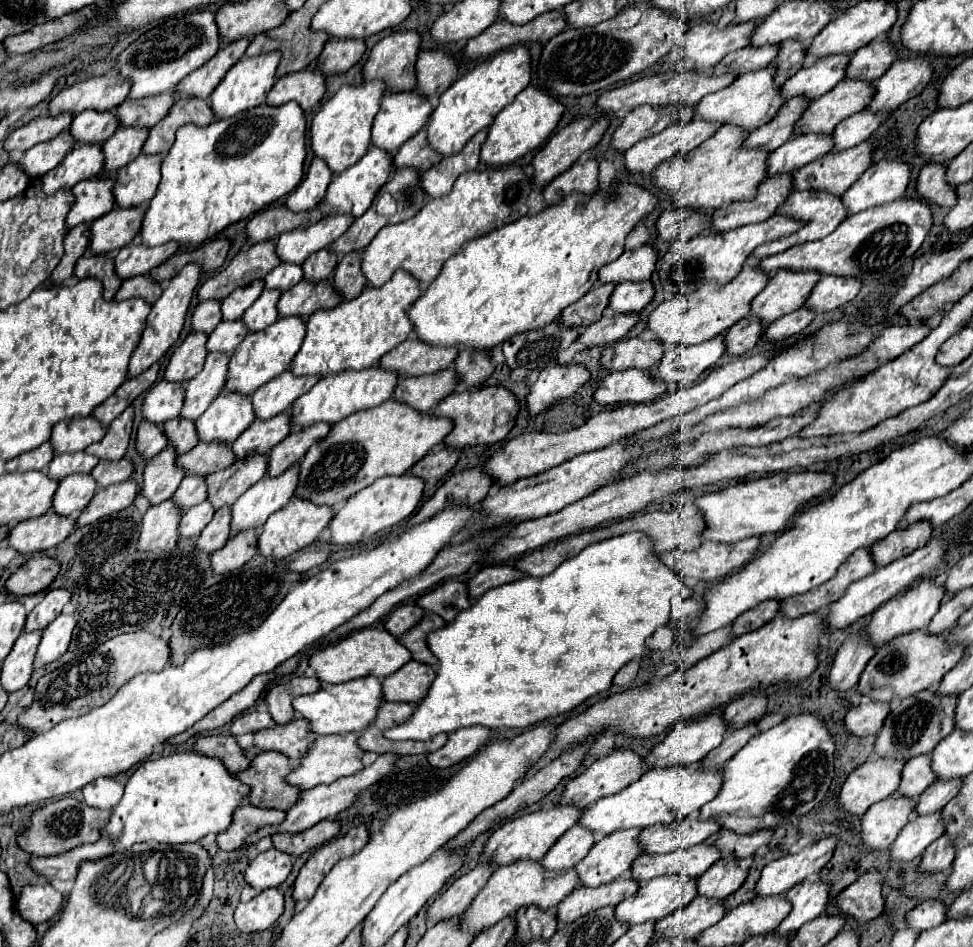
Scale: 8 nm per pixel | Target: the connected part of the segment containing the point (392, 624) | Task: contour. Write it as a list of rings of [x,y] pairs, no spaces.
[[[401,604],[397,606],[385,620],[385,630],[389,630],[389,634],[393,634],[395,638],[403,636],[403,632],[411,630],[415,624],[419,624],[419,620],[423,618],[425,610],[419,608],[417,604]]]

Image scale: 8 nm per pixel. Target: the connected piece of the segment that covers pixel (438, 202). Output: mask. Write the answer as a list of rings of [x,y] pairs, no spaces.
[[[505,166],[505,168],[481,168],[481,170],[471,170],[461,174],[455,184],[453,190],[447,196],[441,198],[433,198],[429,200],[413,218],[409,218],[407,222],[399,222],[399,224],[387,224],[385,228],[381,228],[381,232],[371,240],[371,244],[363,250],[361,254],[361,268],[363,268],[363,276],[367,280],[367,286],[383,286],[395,270],[405,270],[409,272],[421,286],[429,286],[435,276],[441,272],[443,264],[455,256],[457,252],[461,252],[461,248],[465,246],[465,242],[473,240],[473,238],[481,238],[509,222],[515,222],[517,218],[527,214],[527,196],[531,194],[531,178],[527,178],[527,174],[517,168],[517,166]]]

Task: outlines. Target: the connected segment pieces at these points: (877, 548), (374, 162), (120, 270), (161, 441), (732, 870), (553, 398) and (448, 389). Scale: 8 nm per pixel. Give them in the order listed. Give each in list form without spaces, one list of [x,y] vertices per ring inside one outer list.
[[[919,520],[919,524],[913,524],[911,528],[895,530],[895,532],[891,532],[891,536],[875,542],[871,546],[871,554],[879,566],[891,564],[893,560],[907,556],[909,552],[921,548],[923,542],[929,540],[931,530],[933,528],[927,526],[925,520]]]
[[[369,148],[367,154],[351,168],[347,168],[345,172],[337,174],[329,188],[327,188],[327,194],[325,194],[325,200],[321,200],[321,206],[327,206],[327,212],[325,216],[335,216],[335,214],[351,214],[353,218],[359,218],[373,202],[375,198],[375,192],[389,180],[389,174],[391,174],[391,156],[379,148]]]
[[[167,242],[167,244],[155,246],[155,248],[143,248],[141,244],[139,246],[125,246],[115,256],[115,274],[121,280],[149,274],[151,268],[163,264],[169,256],[173,256],[177,252],[177,248],[179,246],[175,242]]]
[[[145,420],[137,428],[137,438],[135,438],[135,450],[139,452],[141,458],[151,460],[155,454],[159,454],[167,446],[167,438],[163,430],[155,424],[147,424]]]
[[[723,856],[705,874],[697,878],[697,894],[721,900],[733,894],[743,884],[745,878],[747,870],[741,870],[739,862],[733,860],[731,856]]]
[[[551,366],[541,370],[537,382],[529,388],[525,396],[525,404],[531,416],[537,416],[539,412],[547,412],[551,404],[557,404],[559,400],[565,400],[577,392],[579,386],[583,386],[589,380],[589,372],[579,366]]]
[[[447,368],[437,374],[399,380],[393,398],[395,402],[403,402],[421,414],[429,414],[435,404],[439,404],[455,390],[455,386],[457,386],[455,372],[453,368]]]

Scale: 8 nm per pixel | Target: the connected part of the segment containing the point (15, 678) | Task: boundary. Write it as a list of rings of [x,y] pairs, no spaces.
[[[41,630],[29,632],[29,634],[23,632],[17,638],[17,642],[13,644],[13,650],[1,662],[1,686],[3,686],[3,690],[15,692],[29,682],[39,640],[41,640]]]

